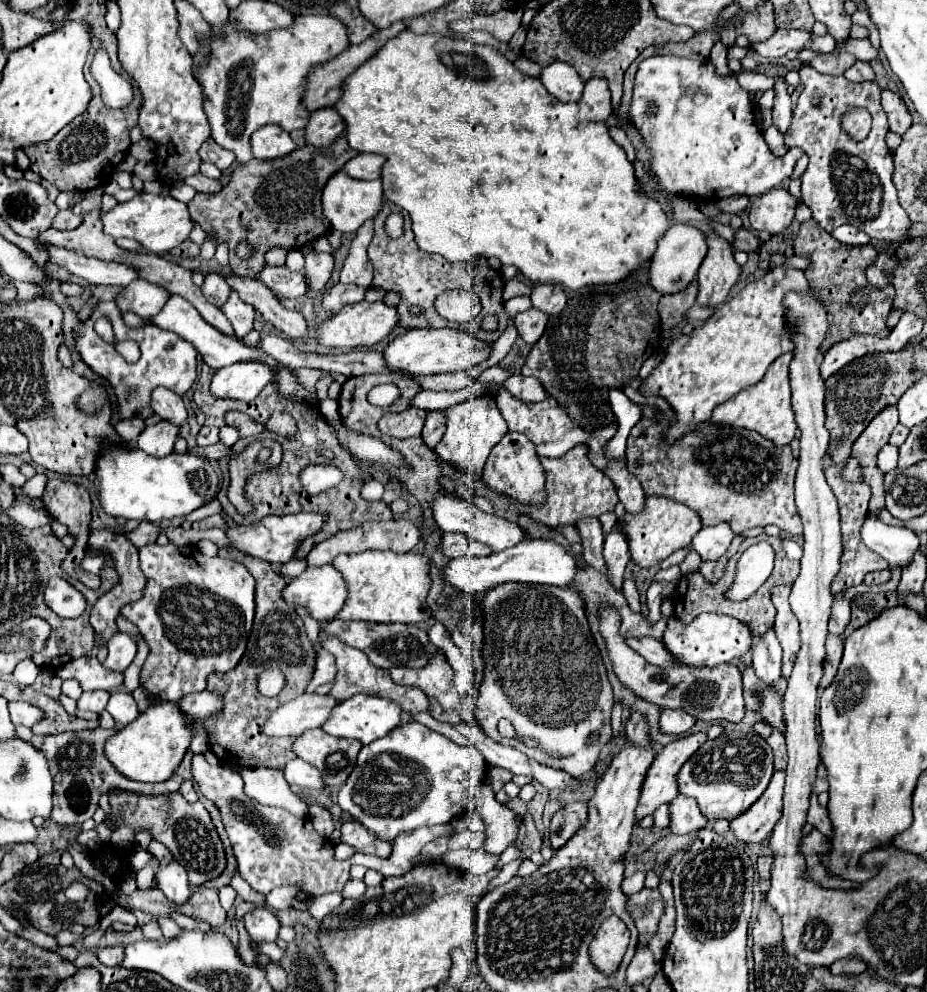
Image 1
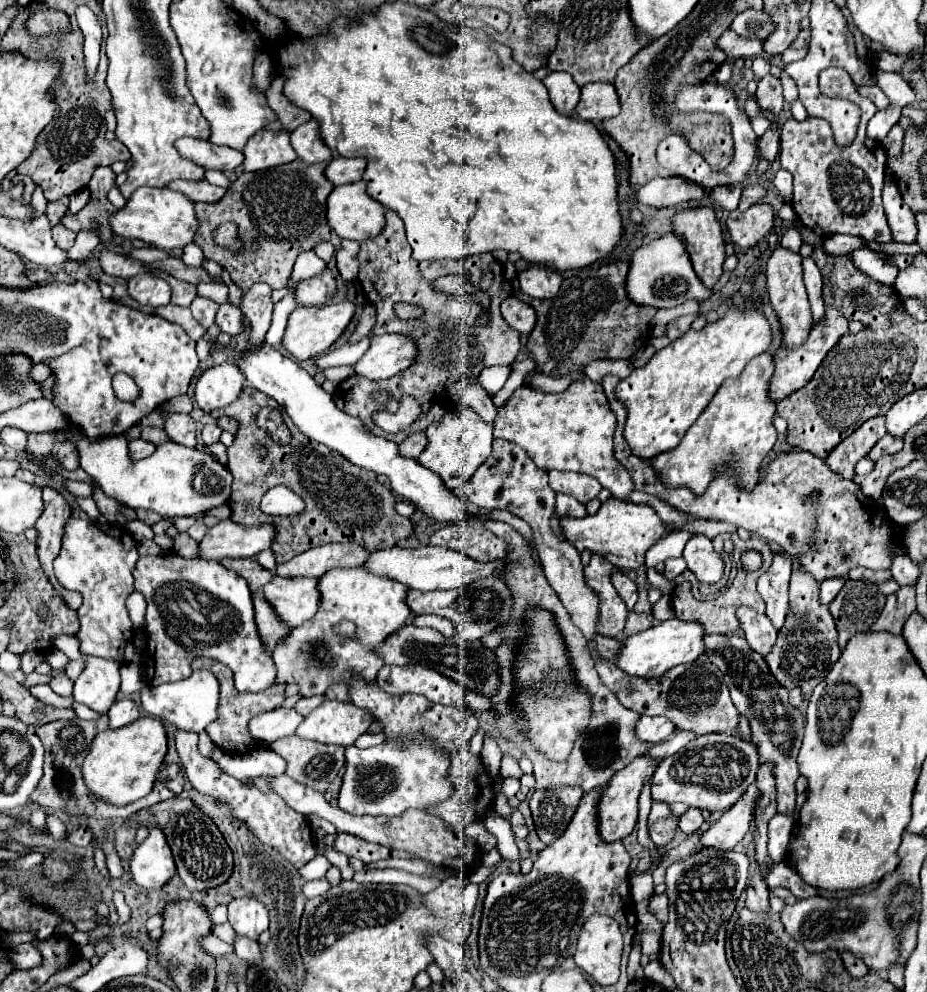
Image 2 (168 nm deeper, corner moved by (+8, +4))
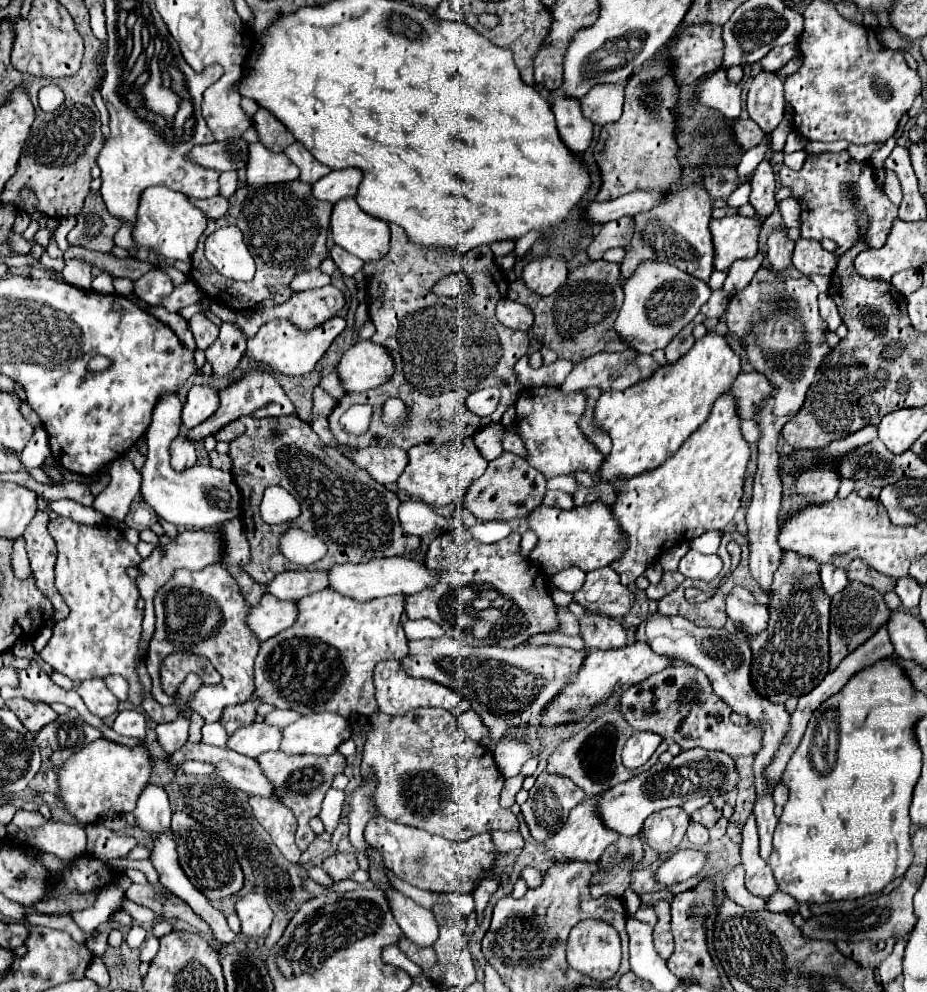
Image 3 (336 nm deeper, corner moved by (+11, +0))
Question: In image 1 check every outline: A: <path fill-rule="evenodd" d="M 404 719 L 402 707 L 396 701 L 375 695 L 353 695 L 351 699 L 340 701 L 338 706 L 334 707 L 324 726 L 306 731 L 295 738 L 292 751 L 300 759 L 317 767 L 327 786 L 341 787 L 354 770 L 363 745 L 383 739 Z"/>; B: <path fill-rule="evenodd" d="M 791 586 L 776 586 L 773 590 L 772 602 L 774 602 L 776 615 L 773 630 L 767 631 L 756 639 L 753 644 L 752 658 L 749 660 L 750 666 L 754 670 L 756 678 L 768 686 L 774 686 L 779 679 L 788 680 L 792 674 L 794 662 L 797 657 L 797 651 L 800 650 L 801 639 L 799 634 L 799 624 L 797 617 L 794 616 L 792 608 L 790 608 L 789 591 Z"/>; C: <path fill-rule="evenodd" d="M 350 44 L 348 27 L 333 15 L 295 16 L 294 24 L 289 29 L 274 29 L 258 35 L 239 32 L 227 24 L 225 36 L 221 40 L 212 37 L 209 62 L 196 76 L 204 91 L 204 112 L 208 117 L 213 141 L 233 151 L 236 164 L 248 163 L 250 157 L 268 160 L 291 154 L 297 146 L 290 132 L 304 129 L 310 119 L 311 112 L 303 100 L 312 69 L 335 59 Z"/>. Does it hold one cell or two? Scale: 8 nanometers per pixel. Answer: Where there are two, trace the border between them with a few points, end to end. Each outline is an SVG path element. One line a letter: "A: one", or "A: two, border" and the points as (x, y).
A: two, border (320, 727), (328, 733), (339, 737), (357, 738), (363, 744)
B: two, border (774, 630), (775, 637), (782, 650), (780, 659), (781, 677)
C: two, border (289, 132), (278, 124), (269, 123), (262, 125), (249, 138), (252, 156)

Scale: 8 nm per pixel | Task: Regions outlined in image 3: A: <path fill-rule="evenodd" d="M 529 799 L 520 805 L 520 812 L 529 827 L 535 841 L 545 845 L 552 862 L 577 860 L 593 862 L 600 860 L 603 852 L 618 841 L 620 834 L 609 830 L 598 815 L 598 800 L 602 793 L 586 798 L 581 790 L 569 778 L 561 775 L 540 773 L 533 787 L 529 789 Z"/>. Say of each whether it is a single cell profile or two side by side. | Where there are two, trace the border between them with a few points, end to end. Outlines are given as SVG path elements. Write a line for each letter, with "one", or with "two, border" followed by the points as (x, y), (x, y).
A: two, border (585, 798), (569, 812), (564, 824), (544, 844)

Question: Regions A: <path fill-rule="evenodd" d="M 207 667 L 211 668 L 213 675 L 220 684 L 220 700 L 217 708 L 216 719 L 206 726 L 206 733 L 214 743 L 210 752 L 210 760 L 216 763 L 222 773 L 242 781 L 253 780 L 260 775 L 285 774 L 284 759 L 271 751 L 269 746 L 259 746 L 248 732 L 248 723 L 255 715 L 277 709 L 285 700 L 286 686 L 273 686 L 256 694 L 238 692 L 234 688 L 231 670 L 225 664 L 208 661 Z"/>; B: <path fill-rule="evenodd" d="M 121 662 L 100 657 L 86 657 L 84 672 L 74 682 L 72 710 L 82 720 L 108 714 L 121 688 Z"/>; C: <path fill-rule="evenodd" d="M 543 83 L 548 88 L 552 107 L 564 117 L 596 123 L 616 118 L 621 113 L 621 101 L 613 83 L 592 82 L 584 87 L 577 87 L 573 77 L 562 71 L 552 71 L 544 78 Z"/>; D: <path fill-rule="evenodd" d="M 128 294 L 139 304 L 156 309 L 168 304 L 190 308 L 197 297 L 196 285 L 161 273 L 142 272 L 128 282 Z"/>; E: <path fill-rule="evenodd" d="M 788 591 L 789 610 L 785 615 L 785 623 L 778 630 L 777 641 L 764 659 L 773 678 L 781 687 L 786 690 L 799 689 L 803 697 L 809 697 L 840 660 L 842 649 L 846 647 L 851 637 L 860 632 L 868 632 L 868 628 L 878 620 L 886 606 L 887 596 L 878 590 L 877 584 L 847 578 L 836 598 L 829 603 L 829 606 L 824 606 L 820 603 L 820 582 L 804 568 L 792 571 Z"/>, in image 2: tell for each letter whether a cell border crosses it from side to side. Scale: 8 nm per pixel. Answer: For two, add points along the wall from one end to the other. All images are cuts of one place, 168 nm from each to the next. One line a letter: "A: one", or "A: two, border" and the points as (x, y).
A: two, border (258, 745), (243, 754), (214, 746)
B: two, border (75, 701), (82, 702), (96, 713), (101, 714)
C: two, border (581, 87), (579, 99), (574, 110), (575, 117)
D: two, border (158, 273), (171, 289), (171, 303)
E: two, border (829, 606), (828, 610), (834, 621), (838, 646), (841, 649)

